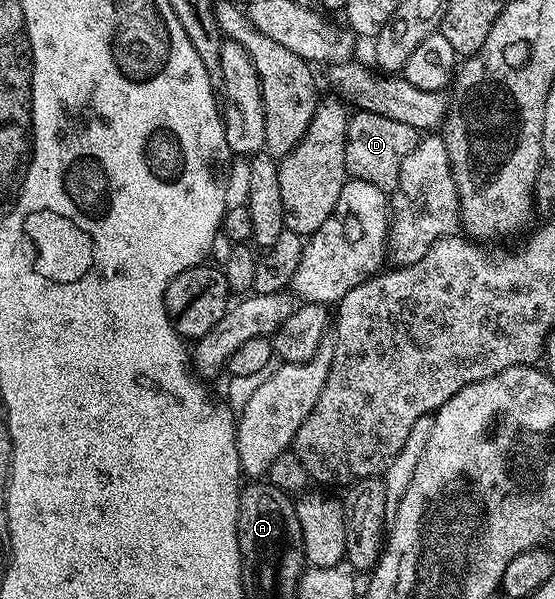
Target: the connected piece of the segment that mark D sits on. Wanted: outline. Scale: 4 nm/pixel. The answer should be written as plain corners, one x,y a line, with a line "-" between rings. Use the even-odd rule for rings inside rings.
354,110
349,115
347,125
347,149
345,150
345,169
352,178
367,181
380,191
392,193
399,181
399,169
403,160
415,149
419,133
403,121
391,121
391,117
379,117
379,113

